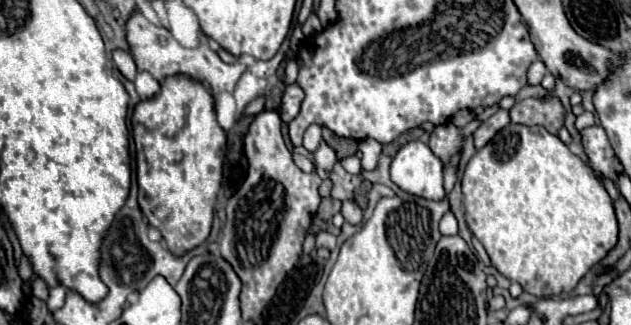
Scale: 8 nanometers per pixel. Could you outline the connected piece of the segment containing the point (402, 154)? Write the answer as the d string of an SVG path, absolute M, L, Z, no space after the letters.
M421 141L405 143L391 161L391 181L399 185L403 191L411 195L421 195L423 199L441 201L445 197L443 191L443 163L433 155L433 151Z

